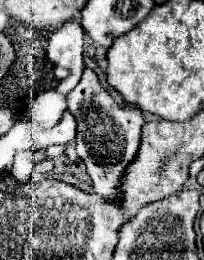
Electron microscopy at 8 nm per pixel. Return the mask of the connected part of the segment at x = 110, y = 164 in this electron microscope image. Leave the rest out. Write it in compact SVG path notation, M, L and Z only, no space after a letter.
M85 67L79 85L67 95L67 105L77 119L75 149L87 165L87 173L93 181L93 191L107 203L123 203L123 177L131 161L135 161L141 145L141 127L145 123L141 111L123 111L121 105L101 87L93 69Z

